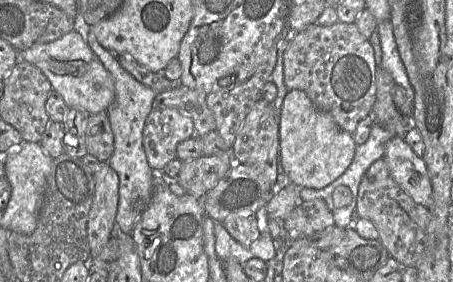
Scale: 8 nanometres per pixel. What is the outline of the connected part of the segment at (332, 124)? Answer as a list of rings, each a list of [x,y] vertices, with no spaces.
[[[304,91],[287,92],[281,110],[279,150],[284,172],[291,183],[302,188],[323,189],[347,170],[356,146],[353,135],[340,129],[333,117],[315,106]]]

